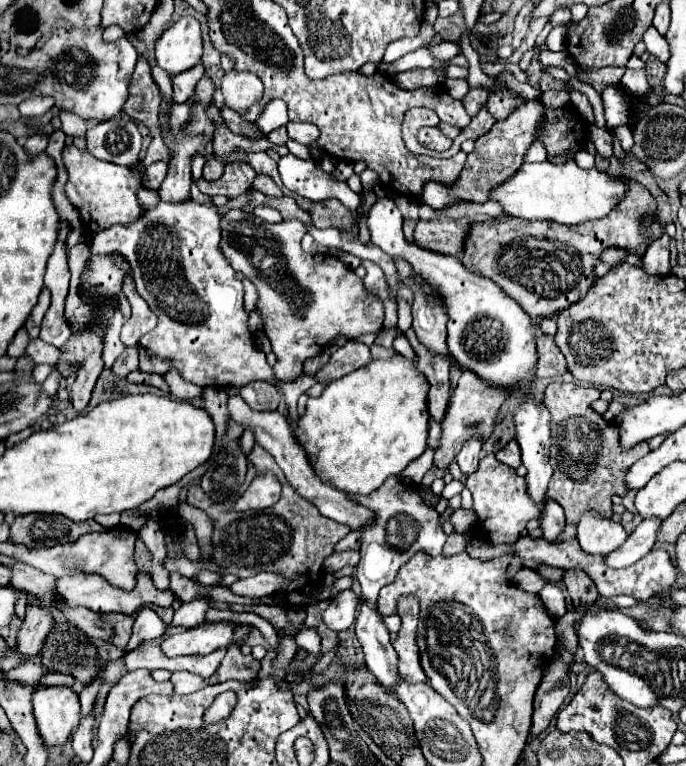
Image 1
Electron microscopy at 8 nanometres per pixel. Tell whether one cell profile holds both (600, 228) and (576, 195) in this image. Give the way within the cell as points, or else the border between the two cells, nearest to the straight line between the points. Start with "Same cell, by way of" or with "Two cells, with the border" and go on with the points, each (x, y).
Two cells, with the border (528, 220), (554, 221), (554, 224), (573, 226), (588, 220), (606, 217), (610, 210), (626, 195), (626, 185), (622, 184), (615, 177)

